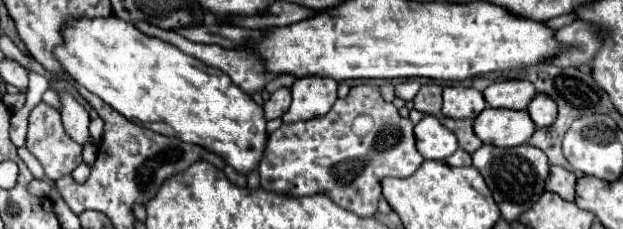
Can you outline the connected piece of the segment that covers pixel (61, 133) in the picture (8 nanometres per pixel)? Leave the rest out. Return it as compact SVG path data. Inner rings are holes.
M43 101L29 115L29 129L27 129L27 137L25 137L25 147L29 149L29 153L33 153L37 157L37 161L45 169L45 175L51 181L57 181L63 175L71 175L73 169L81 163L81 153L83 153L83 145L75 143L67 135L67 131L63 129L59 111L53 109L53 107L49 107Z

